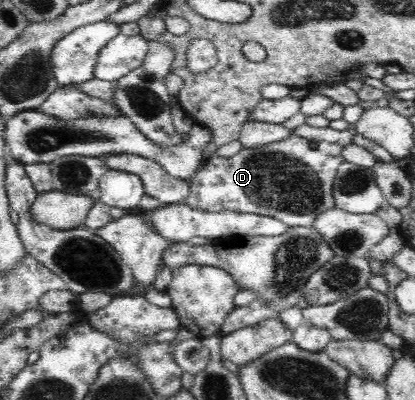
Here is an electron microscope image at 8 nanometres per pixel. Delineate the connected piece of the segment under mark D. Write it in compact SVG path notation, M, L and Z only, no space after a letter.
M294 135L292 138L274 144L258 146L254 149L242 148L238 154L230 158L214 154L204 160L188 180L190 194L180 201L191 210L260 214L281 220L289 227L312 227L314 221L322 214L335 208L333 184L340 165L345 161L342 157L343 149L344 147L338 143L317 142Z

